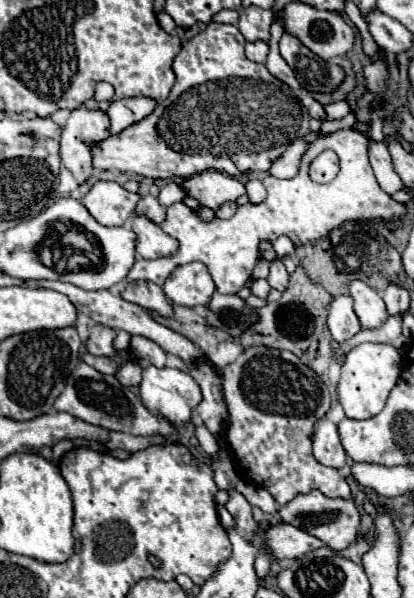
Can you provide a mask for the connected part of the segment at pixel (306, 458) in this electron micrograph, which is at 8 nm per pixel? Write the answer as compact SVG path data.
M264 345L244 349L234 363L222 369L222 393L228 407L226 439L238 453L240 471L250 483L264 487L278 505L314 489L332 499L352 499L340 471L320 465L312 455L310 433L314 421L322 419L330 407L330 391L294 353Z

